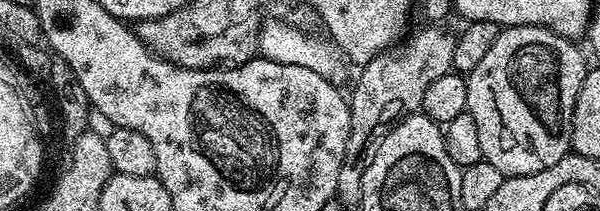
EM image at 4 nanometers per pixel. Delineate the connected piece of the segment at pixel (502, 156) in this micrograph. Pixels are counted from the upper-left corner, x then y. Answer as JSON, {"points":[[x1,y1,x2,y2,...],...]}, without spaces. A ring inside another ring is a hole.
{"points":[[508,26,499,33,496,44,492,44,492,48,488,48,488,53,484,56,484,60,480,60,480,64,476,64,476,68,469,71,466,78,466,87,468,88,468,104,466,109,472,116,472,120,476,120,476,129,480,131,480,148,482,149,483,159,488,164,496,164,496,168,500,168,503,176,535,174,544,168,552,168,552,164,556,164,556,160,560,160,565,154,571,153,572,148,564,148,564,140,560,136,560,132,564,132,564,130,558,130,558,142,556,142,552,136,548,136,548,134,554,134,554,132,546,124,548,122,546,116,548,116,548,112,552,112,552,108,546,108,546,106,558,106,560,104,560,96,558,96,560,86,554,72,552,72,552,60,554,58,548,52,556,50,556,48,566,48,569,42,569,39,560,36,555,30,549,30,543,26]]}

